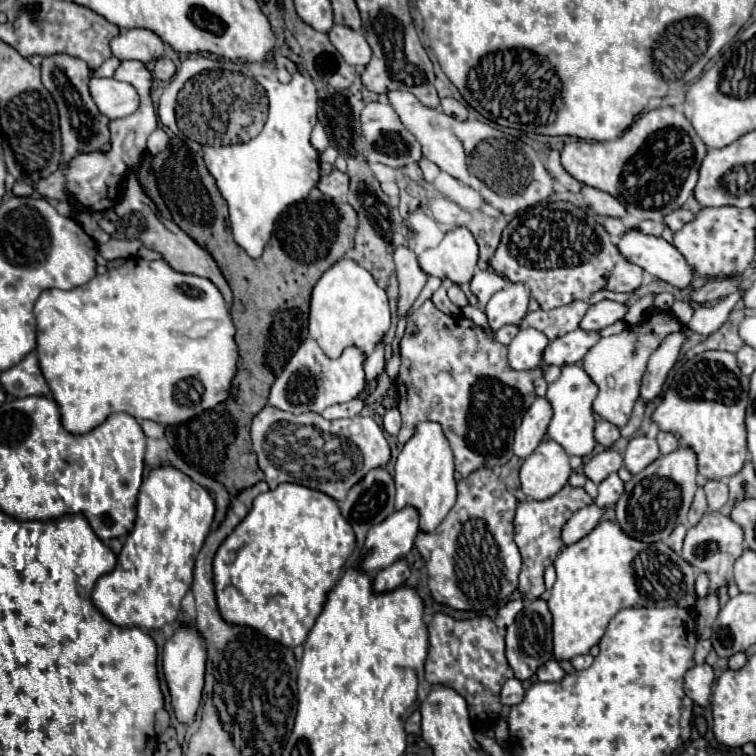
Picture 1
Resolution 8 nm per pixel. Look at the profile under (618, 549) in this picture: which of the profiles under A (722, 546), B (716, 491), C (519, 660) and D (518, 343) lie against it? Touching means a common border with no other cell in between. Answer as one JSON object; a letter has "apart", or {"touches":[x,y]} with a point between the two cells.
{"A":{"touches":[688,562]},"B":"apart","C":{"touches":[551,629]},"D":"apart"}

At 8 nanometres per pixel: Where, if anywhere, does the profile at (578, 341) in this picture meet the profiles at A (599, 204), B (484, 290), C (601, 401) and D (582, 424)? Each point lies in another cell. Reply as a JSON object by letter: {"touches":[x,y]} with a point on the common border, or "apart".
{"A":"apart","B":"apart","C":{"touches":[589,349]},"D":{"touches":[570,364]}}

